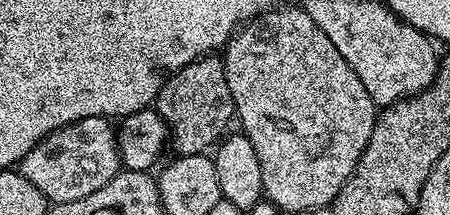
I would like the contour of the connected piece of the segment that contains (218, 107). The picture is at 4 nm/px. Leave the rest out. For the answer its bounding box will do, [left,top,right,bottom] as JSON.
[156,53,235,156]

